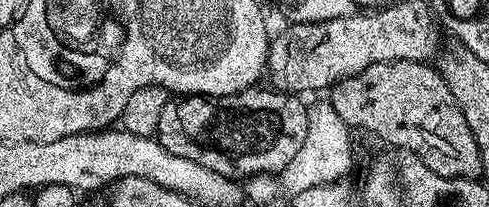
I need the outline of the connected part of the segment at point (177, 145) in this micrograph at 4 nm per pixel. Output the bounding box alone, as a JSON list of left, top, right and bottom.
[156,86,308,178]

